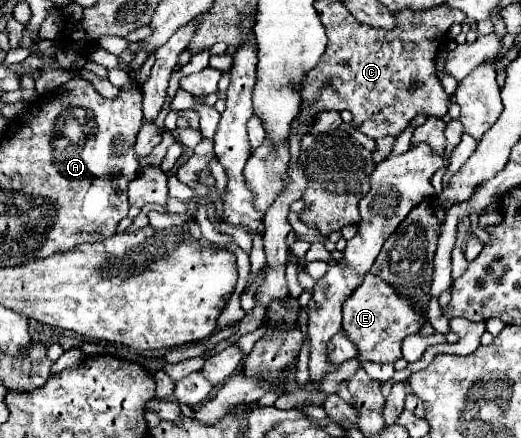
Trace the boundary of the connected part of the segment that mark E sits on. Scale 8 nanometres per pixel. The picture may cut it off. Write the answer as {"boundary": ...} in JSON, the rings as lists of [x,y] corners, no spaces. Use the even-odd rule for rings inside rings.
{"boundary":[[[371,273],[365,275],[363,285],[357,291],[353,291],[353,295],[345,301],[345,307],[343,307],[343,331],[349,335],[349,339],[353,339],[353,343],[357,343],[359,355],[355,359],[341,363],[341,367],[335,373],[329,373],[319,385],[309,383],[305,389],[299,389],[295,393],[291,391],[287,395],[277,397],[275,407],[277,409],[293,409],[299,403],[307,403],[307,399],[313,395],[313,391],[327,393],[327,395],[337,393],[339,383],[353,377],[353,373],[357,371],[357,367],[363,359],[375,361],[375,363],[395,363],[397,359],[403,357],[401,352],[403,339],[407,335],[417,333],[425,321],[427,321],[427,317],[425,317],[423,309],[415,309],[409,303],[409,299],[397,295],[383,279],[377,279],[377,275],[371,275]]]}

